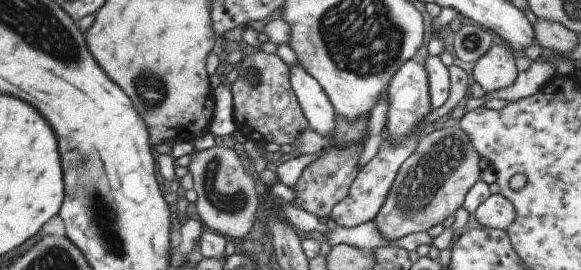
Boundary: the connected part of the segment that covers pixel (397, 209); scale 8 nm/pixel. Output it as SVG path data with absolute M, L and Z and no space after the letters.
M453 121L429 131L400 164L380 210L373 218L384 240L398 240L412 232L428 231L461 206L465 194L480 178L481 156L472 148L466 133Z

